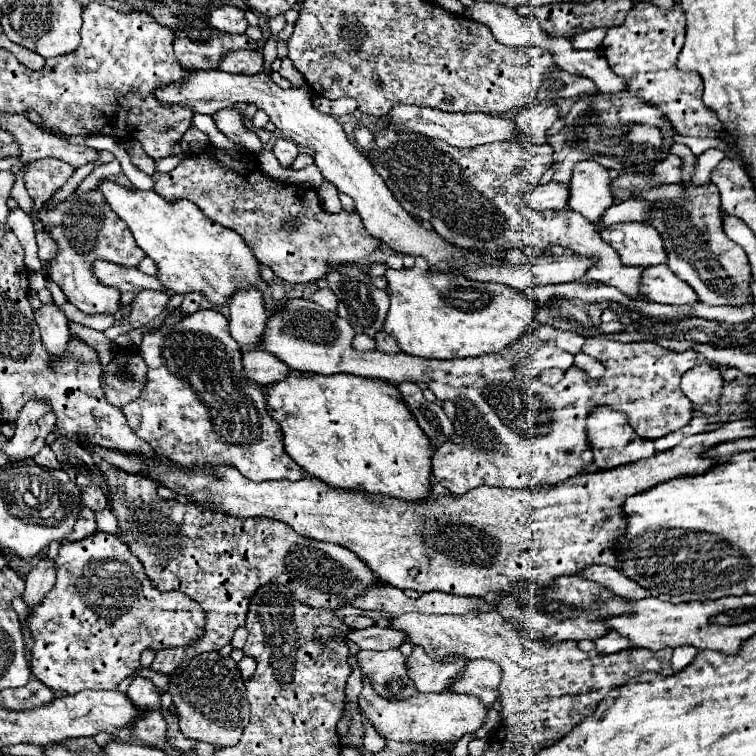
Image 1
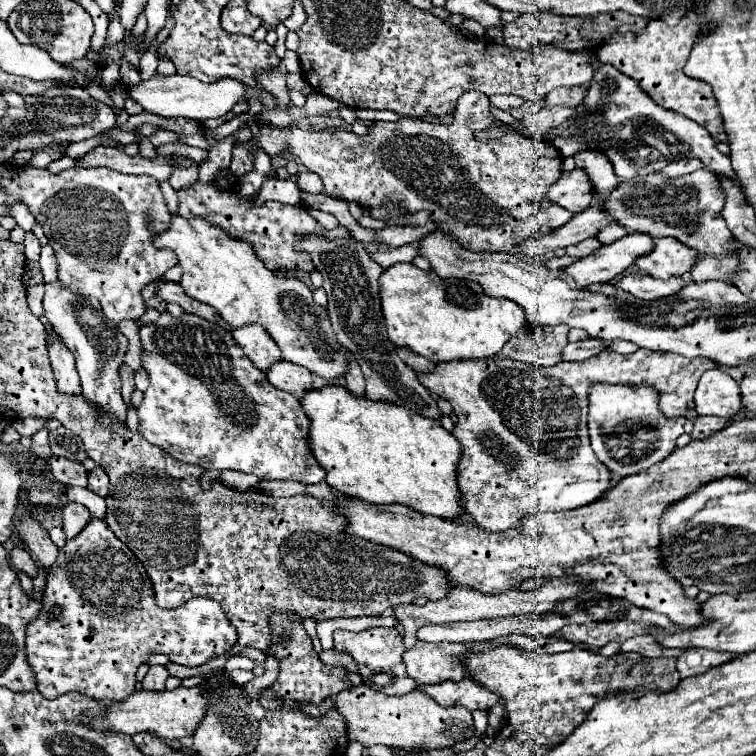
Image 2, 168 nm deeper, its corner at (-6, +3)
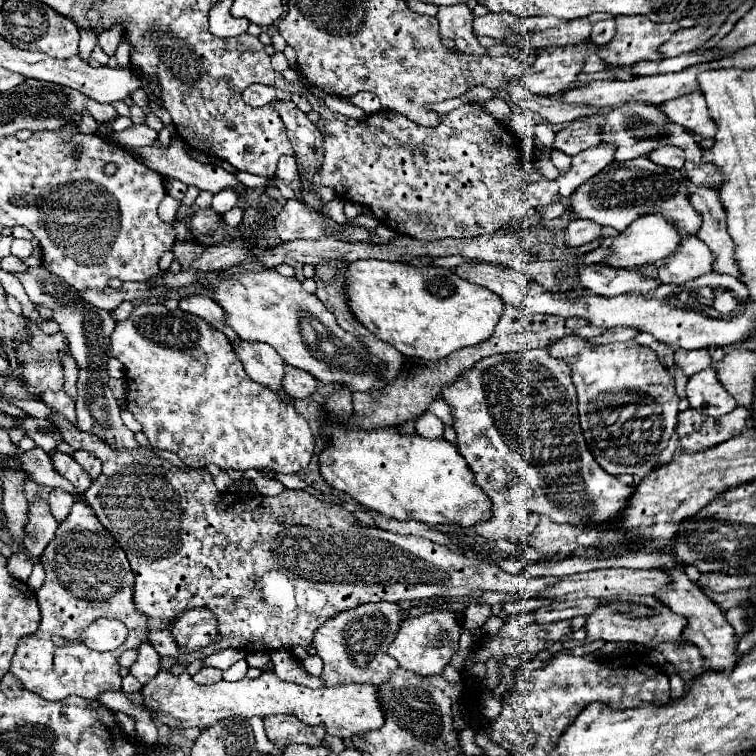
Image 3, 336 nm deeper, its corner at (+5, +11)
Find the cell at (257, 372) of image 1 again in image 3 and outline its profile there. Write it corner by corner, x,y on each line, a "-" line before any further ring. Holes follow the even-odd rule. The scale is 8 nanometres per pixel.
289,367
285,369
285,377
283,377
283,389
289,397
293,399
303,399
309,397
315,391
317,379
297,367

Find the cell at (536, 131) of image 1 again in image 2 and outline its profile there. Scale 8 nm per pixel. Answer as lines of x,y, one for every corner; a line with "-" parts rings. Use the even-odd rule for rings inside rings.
576,85
576,87
556,87
546,95
546,107
554,107
554,105
572,105
578,107
586,93
588,93
590,85

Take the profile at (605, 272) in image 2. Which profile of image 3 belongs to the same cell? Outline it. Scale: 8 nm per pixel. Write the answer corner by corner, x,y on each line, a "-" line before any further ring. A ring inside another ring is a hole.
645,215
645,217
635,219
623,233
613,237
609,255
599,263
607,265
607,267
621,267
621,269
637,267
637,265
645,265
645,263
655,263
655,261
663,259
665,255
669,255
673,249
677,249
679,241
681,241
681,235
663,217

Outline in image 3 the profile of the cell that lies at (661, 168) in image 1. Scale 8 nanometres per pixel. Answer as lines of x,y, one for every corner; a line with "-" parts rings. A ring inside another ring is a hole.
665,145
665,147
659,147
659,149
651,151
649,159
659,163
659,165
663,165
663,167
669,167
669,169
683,169
685,153
679,147

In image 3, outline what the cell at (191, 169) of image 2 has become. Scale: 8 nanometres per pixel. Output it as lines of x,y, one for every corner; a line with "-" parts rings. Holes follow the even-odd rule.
171,177
165,179
165,189
167,189
167,193
169,193
171,197
175,197
177,201
181,201
183,195
187,193
187,185
181,183
181,181
177,181
177,179
171,179

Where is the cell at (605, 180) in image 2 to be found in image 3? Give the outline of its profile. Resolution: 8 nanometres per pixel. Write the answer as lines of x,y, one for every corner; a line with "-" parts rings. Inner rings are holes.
587,115
587,117
579,117
579,119
571,121
565,129
557,131
553,147
561,149
563,153
573,157
585,149
597,147
599,143
601,143
601,137
599,137
597,117

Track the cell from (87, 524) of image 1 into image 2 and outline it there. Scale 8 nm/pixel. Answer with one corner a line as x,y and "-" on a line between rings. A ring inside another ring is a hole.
66,503
62,507
62,521
64,521
64,531
66,531
68,539
74,539
86,527
86,523
90,519
92,519
92,515
80,503

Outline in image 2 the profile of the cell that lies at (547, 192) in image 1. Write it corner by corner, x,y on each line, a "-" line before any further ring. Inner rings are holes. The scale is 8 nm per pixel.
572,169
564,171
558,183
554,183
548,191
550,201
556,205
572,211
572,213
582,213
592,205
592,183
588,181
588,173
582,169

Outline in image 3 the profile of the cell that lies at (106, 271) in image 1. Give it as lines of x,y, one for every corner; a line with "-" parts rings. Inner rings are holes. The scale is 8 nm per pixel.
185,295
179,299
179,309
203,317
209,325
213,325
215,329
225,333
229,337
229,341
237,341
237,333
233,333
233,329
229,329
229,325
225,325
225,319
221,317
221,307
211,297
207,297
207,295

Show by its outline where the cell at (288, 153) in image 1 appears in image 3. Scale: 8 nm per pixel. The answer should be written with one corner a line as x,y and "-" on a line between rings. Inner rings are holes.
281,157
275,175
283,181
297,179
297,161
295,161
295,157

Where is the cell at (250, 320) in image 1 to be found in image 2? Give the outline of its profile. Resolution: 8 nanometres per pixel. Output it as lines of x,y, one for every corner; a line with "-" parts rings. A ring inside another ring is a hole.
260,325
234,329
232,337
242,347
244,355
252,361
252,365
256,365
256,369
260,369
262,373
266,373
272,363
282,359
278,345
272,341
272,337
268,337
268,333

